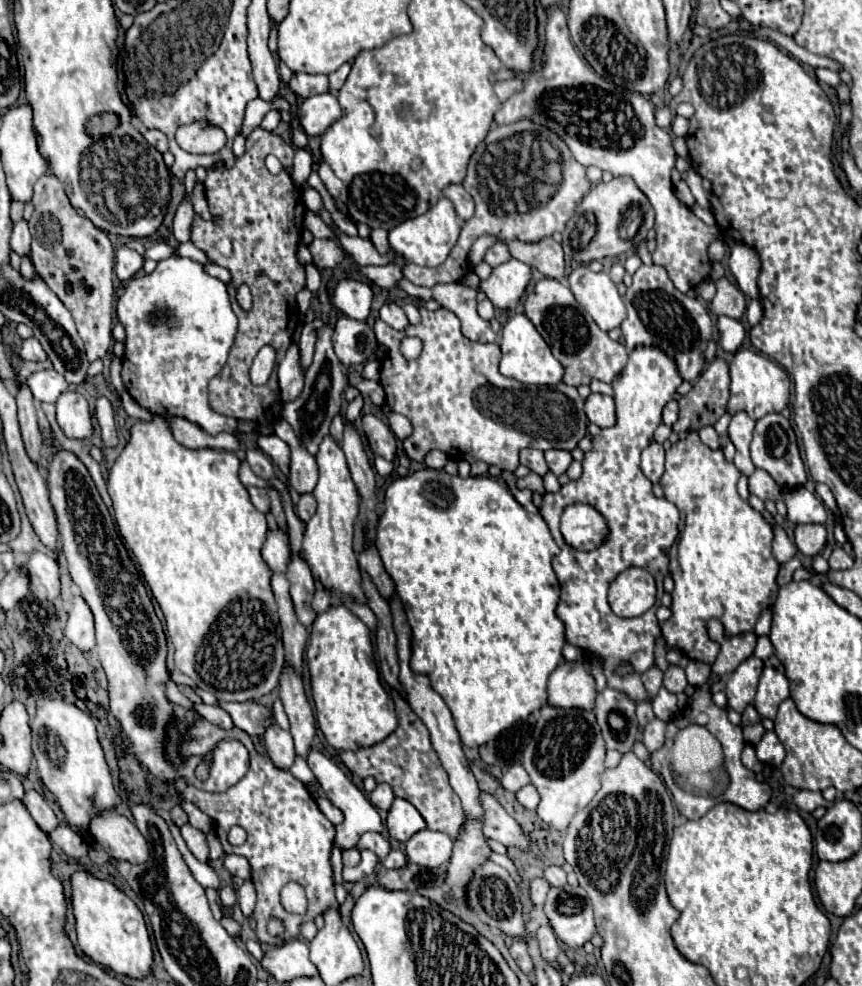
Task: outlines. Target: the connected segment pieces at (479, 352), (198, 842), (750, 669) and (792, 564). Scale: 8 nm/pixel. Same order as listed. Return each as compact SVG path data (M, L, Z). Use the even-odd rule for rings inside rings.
M419 307L421 323L409 325L403 331L395 331L385 321L375 319L375 335L377 341L387 347L387 355L381 361L381 387L385 389L385 403L391 411L405 415L413 423L413 435L403 441L403 447L413 461L423 461L423 457L431 449L441 449L453 461L465 459L469 463L485 461L487 465L497 465L505 471L515 471L519 463L519 451L525 447L531 449L565 449L573 451L577 443L587 435L589 419L583 411L583 399L579 397L577 389L565 383L557 385L523 385L517 379L503 377L499 373L501 349L497 343L473 343L461 333L459 319L447 311L437 309L429 311ZM415 335L423 341L423 353L415 361L407 361L401 351L399 343L403 337Z
M187 823L187 825L181 827L181 835L183 835L183 839L185 839L185 843L187 843L187 847L191 849L193 855L197 855L197 857L199 857L199 855L209 857L209 847L207 847L205 833L203 833L203 831L199 831L199 829L195 829L195 827L191 827L191 825Z
M751 655L731 673L725 693L727 693L729 707L733 711L743 713L743 709L755 699L761 671L763 671L763 661L755 655Z
M793 557L791 561L783 563L783 565L781 565L781 569L779 569L779 575L777 575L777 585L779 585L779 587L787 585L787 583L791 581L791 577L793 577L793 571L795 571L795 569L799 569L799 567L801 567L799 557Z

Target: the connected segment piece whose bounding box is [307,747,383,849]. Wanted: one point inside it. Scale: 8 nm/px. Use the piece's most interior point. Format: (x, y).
(359, 816)

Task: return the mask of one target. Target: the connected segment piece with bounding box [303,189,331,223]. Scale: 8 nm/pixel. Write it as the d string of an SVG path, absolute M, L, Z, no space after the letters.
M305 189L305 191L303 191L303 201L305 201L307 209L317 211L325 223L331 223L331 215L329 215L329 213L327 213L327 209L323 207L321 195L319 195L315 189Z

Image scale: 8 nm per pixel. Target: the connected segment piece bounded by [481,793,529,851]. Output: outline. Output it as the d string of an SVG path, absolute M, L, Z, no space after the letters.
M483 793L481 803L485 807L483 823L485 823L487 837L495 839L507 847L517 847L521 851L527 851L529 837L523 833L521 825L511 815L507 815L507 811L499 805L499 801L493 795Z

